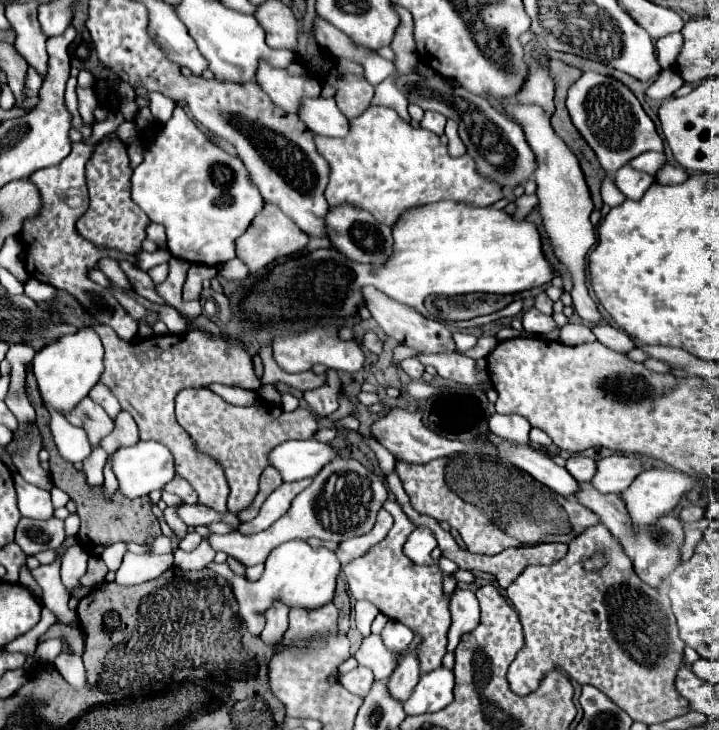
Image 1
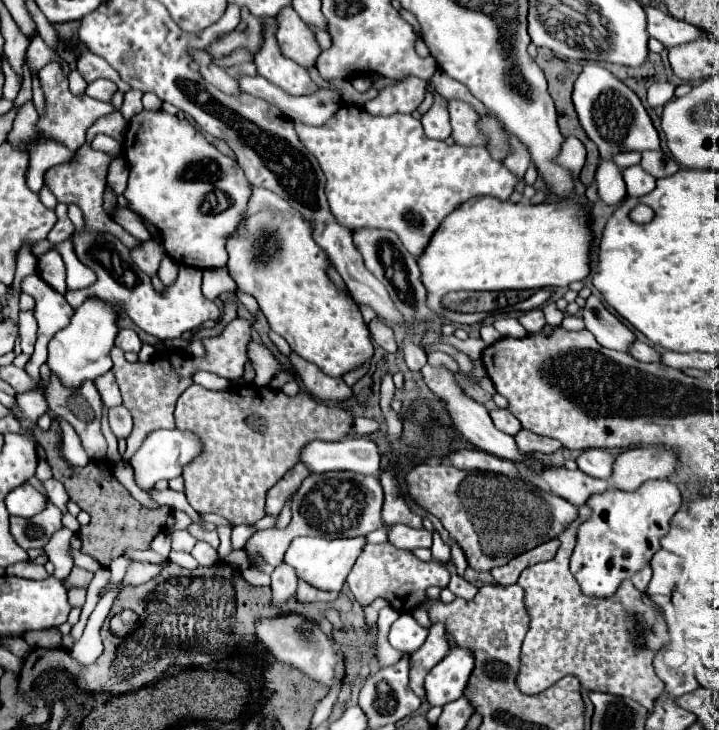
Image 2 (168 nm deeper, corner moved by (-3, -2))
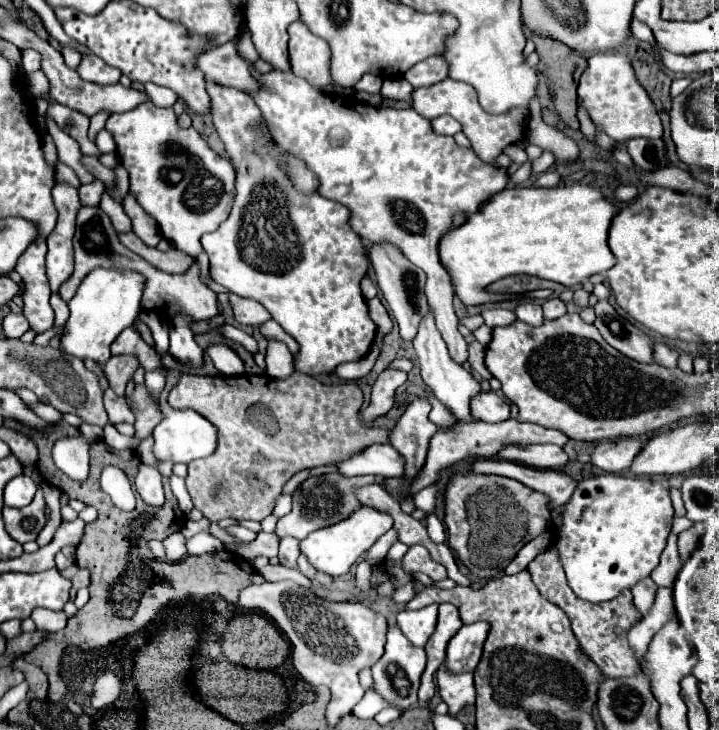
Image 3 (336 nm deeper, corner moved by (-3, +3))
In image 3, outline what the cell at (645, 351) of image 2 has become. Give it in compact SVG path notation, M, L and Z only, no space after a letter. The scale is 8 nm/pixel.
M655 344L655 348L653 348L653 358L655 358L657 364L661 364L661 366L665 366L665 368L677 368L677 358L679 358L679 354L677 354L675 350L667 348L665 344Z

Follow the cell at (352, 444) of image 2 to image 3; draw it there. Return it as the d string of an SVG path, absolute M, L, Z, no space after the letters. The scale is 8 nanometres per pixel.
M375 444L373 448L365 448L361 456L353 456L353 460L343 460L341 464L337 464L337 468L345 476L357 474L373 474L383 478L405 476L405 460L391 444Z

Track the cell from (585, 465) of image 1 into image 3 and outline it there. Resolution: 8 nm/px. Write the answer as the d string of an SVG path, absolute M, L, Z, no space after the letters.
M621 438L621 440L597 444L591 454L591 462L605 472L621 474L629 470L633 458L637 456L637 452L643 450L643 446L645 440L641 438Z

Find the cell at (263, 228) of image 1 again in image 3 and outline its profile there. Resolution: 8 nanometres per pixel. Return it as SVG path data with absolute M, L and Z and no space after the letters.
M207 84L207 94L211 96L215 130L223 140L237 174L235 204L229 218L219 226L217 232L201 238L203 250L211 262L209 270L213 280L233 294L261 302L271 312L273 320L297 340L299 352L295 356L295 372L319 376L333 372L343 362L357 362L365 358L371 350L377 326L369 316L367 302L359 288L361 278L367 274L369 258L361 238L349 226L349 208L323 198L317 192L299 192L289 180L285 166L279 160L265 156L269 154L269 136L263 114L245 92Z

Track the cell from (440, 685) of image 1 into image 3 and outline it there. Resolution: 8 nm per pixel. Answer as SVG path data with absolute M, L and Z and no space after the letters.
M473 622L461 626L461 630L447 644L447 658L445 658L447 668L457 674L475 670L483 652L487 632L489 632L487 622Z

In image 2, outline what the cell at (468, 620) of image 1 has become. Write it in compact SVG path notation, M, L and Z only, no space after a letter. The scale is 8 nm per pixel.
M447 563L447 569L451 571L451 581L449 581L447 589L449 589L449 591L453 591L453 593L455 593L457 597L461 597L461 599L467 599L467 601L471 601L471 599L475 597L475 593L477 593L477 587L475 587L475 585L471 585L469 581L465 581L465 579L457 577L457 573L455 573L455 567L453 567L453 563Z

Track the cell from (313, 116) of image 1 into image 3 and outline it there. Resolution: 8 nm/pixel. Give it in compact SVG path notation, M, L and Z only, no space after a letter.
M233 41L199 54L195 66L205 74L205 82L231 86L237 90L257 88L257 80L253 80L253 76L249 74L249 66L237 56Z

